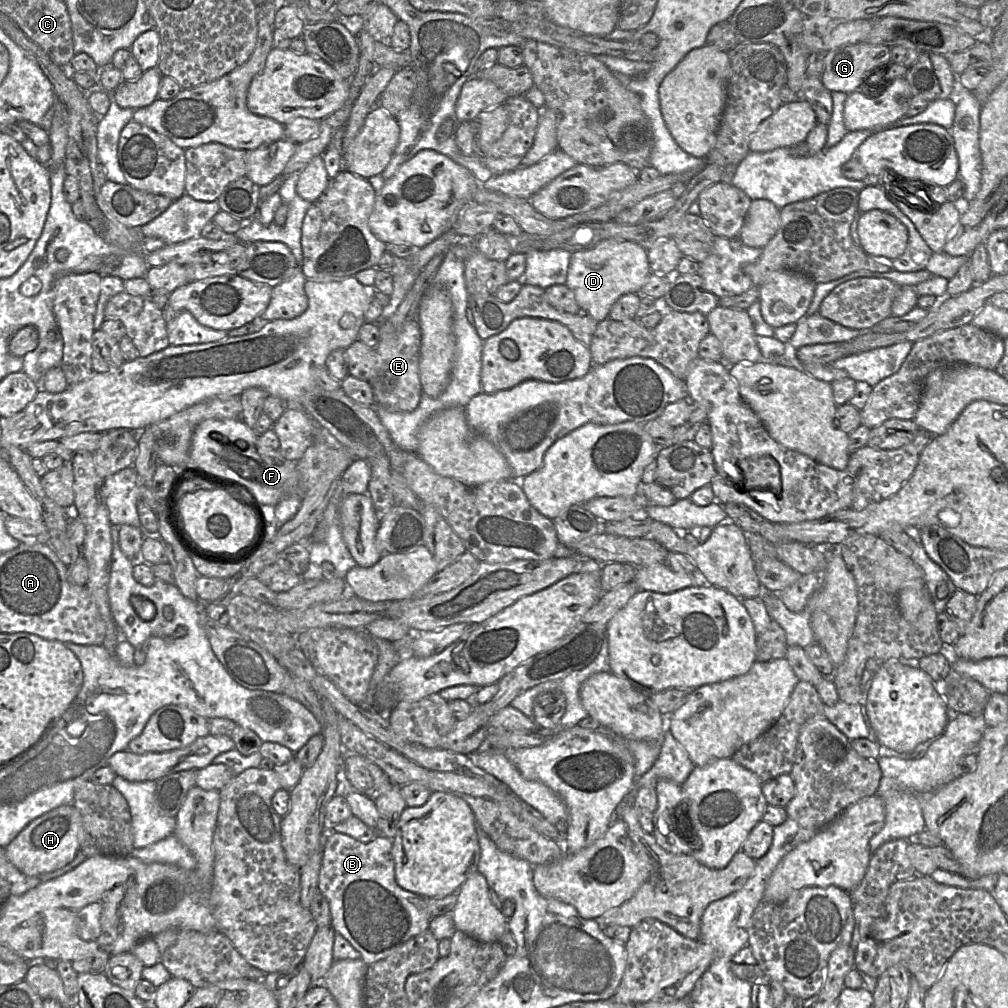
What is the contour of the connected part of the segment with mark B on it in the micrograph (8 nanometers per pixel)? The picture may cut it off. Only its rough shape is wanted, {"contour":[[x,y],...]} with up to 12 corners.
{"contour":[[327,831],[319,891],[367,965],[430,926],[393,840]]}

